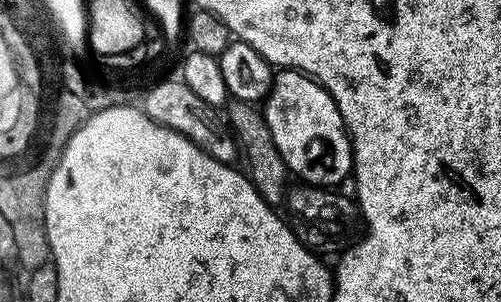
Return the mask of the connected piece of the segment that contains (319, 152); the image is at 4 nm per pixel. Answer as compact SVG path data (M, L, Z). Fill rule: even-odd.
M280 70L272 77L268 99L263 101L262 111L266 126L270 126L274 145L285 160L285 165L297 181L313 186L340 186L354 172L352 142L344 119L319 80L295 70Z

